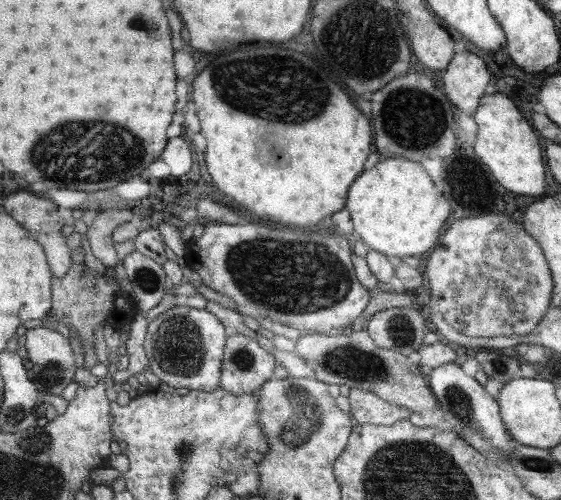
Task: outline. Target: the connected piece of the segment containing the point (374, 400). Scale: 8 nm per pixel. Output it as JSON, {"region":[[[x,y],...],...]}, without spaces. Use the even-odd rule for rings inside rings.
{"region":[[[352,388],[348,398],[351,416],[359,425],[391,426],[395,422],[409,418],[412,413],[406,407],[387,402],[369,390]]]}

